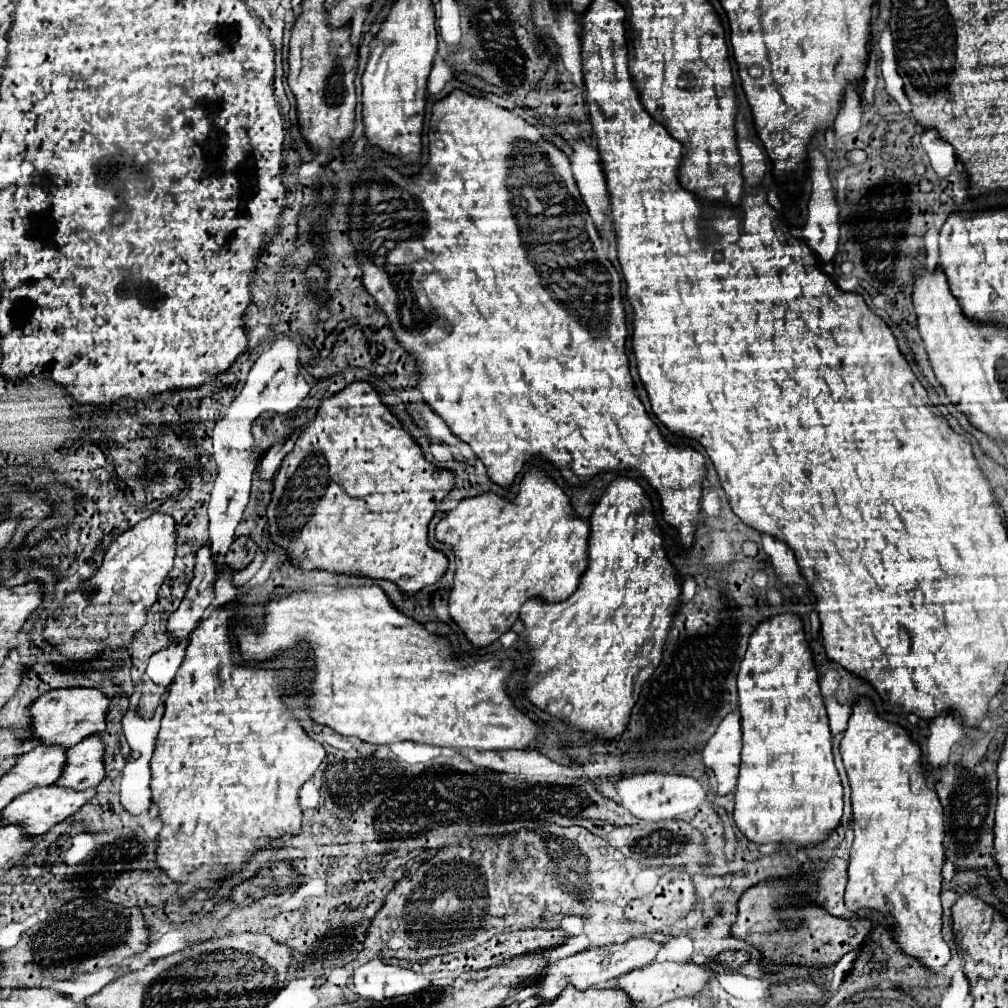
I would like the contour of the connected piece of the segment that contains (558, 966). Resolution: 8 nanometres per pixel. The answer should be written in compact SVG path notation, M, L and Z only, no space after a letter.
M635 937L629 939L627 943L615 943L615 945L605 945L605 947L595 947L595 949L587 949L581 951L573 957L561 959L557 963L551 963L549 969L545 969L545 977L539 983L539 995L543 997L543 1001L553 1001L563 989L565 985L575 985L577 989L589 989L589 987L601 987L611 979L617 979L637 967L645 967L651 961L655 961L657 953L663 949L665 943L653 941L649 937Z

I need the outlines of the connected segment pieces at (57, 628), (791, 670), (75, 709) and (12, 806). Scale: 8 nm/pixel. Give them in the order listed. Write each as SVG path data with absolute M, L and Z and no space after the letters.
M157 511L151 517L137 523L135 527L121 533L113 541L109 551L105 553L105 559L103 559L103 565L99 567L99 571L91 579L87 579L81 587L77 587L73 593L69 593L65 597L65 603L59 605L59 609L51 615L51 619L47 621L45 633L43 633L45 641L61 645L61 651L69 661L91 659L105 647L111 647L113 651L127 649L129 639L133 639L137 629L141 629L141 625L145 623L145 613L155 603L159 587L163 585L169 571L173 569L175 543L177 543L177 523L173 521L171 515L157 513Z
M781 613L757 625L737 675L739 711L743 723L741 771L735 789L735 825L755 843L795 843L797 847L823 841L843 813L843 787L831 753L831 731L819 691L817 669L805 639L803 621L795 613Z
M69 687L69 689L51 689L41 695L31 705L33 717L33 737L39 737L45 745L63 745L73 747L85 737L93 733L101 733L105 729L105 717L109 713L109 697L95 687Z
M45 785L45 787L35 787L23 795L19 795L15 801L11 801L3 813L5 813L5 823L19 823L25 827L25 833L31 837L43 835L47 833L53 825L61 823L63 819L71 817L73 813L77 813L87 801L91 801L97 795L95 787L83 789L83 791L75 791L75 789L65 789L61 785Z

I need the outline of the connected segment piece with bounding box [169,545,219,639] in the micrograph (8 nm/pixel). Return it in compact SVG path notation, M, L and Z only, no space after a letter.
M201 545L195 553L195 569L189 589L179 605L179 609L169 617L169 633L175 639L185 639L197 621L203 619L205 609L215 599L215 583L219 577L219 567L209 545Z

